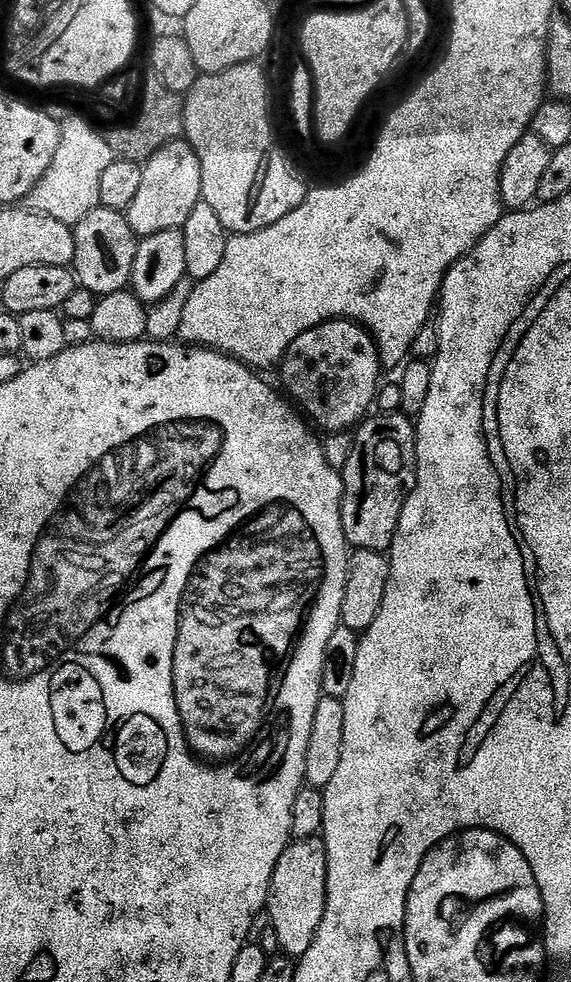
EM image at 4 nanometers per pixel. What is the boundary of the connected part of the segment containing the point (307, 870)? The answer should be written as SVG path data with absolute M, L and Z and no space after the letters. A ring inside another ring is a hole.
M312 840L289 843L282 858L278 858L278 866L274 866L266 905L266 917L272 923L276 944L284 951L281 953L285 957L299 958L306 954L306 950L310 950L310 942L314 942L327 905L328 859L323 843Z

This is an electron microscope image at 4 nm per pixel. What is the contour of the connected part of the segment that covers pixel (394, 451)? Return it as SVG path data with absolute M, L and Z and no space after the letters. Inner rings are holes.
M376 414L365 419L355 429L352 453L342 469L342 495L340 497L340 531L353 549L365 552L387 553L392 547L396 522L400 519L402 501L406 496L404 475L411 473L416 459L414 424L404 414Z

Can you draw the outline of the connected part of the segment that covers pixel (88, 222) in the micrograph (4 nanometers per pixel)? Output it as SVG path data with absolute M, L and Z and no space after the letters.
M97 206L75 225L74 275L79 287L92 292L97 298L123 292L131 285L138 237L128 225L125 213Z

